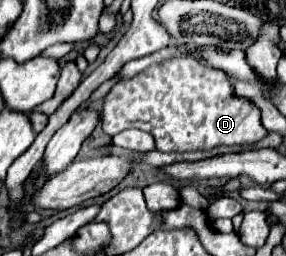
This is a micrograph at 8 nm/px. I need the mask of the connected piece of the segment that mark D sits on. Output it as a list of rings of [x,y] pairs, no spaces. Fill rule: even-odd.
[[[173,57],[173,61],[165,61],[165,65],[153,65],[153,69],[145,69],[145,73],[139,73],[129,81],[119,81],[105,97],[101,125],[111,137],[131,127],[147,131],[155,137],[157,151],[165,153],[213,149],[219,145],[245,145],[267,135],[265,127],[261,125],[261,113],[247,99],[235,97],[227,75],[217,69],[205,69],[191,57]]]

